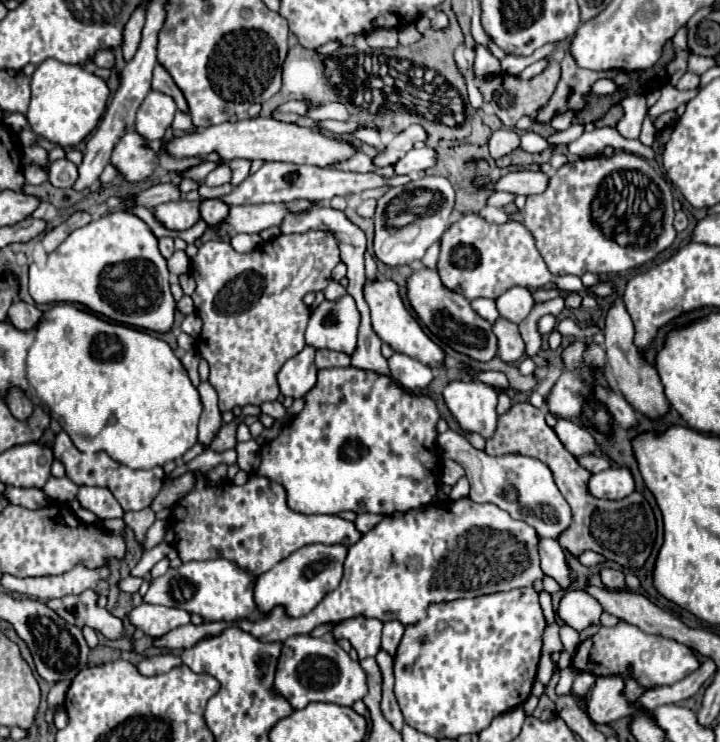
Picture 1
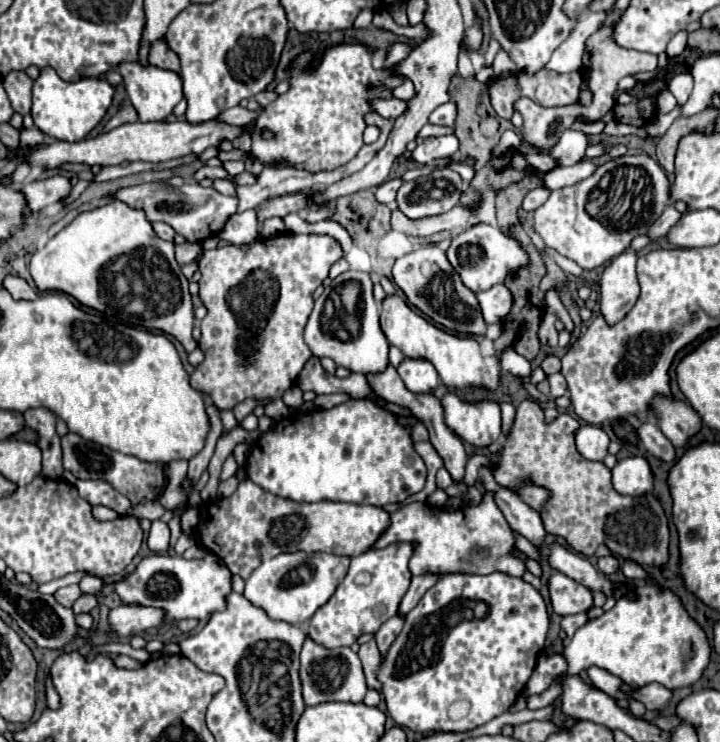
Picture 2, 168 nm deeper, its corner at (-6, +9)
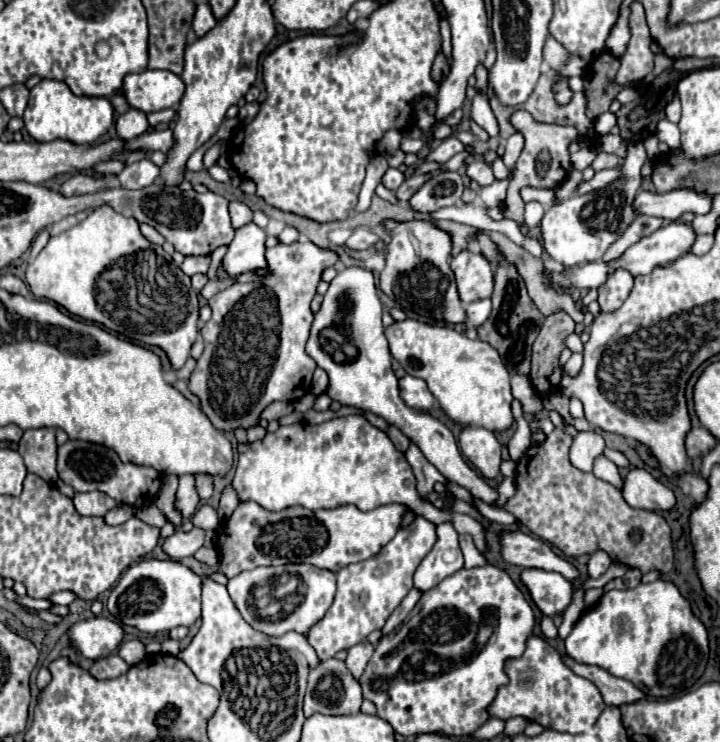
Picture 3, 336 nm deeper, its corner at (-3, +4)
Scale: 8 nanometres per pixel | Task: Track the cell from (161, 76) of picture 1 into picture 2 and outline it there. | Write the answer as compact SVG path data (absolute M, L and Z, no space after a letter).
M165 39L161 41L155 41L151 45L151 53L149 53L149 63L159 67L159 69L167 69L167 71L175 71L175 73L181 73L181 67L179 67L179 57L167 47Z

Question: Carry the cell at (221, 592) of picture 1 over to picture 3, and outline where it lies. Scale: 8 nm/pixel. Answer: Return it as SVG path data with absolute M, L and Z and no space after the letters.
M146 558L146 560L136 562L122 574L120 582L110 590L110 596L106 600L106 610L122 626L132 626L146 634L172 630L176 626L192 626L200 618L200 586L202 586L202 578L198 574L194 574L190 568L182 566L180 562Z

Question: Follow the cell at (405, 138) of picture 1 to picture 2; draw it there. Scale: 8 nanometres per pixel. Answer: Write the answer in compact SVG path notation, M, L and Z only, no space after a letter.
M449 101L449 103L445 103L445 105L439 105L439 109L435 109L435 111L431 113L429 123L433 123L433 125L443 125L443 127L453 127L453 123L455 123L455 113L457 113L457 109L455 109L455 105Z

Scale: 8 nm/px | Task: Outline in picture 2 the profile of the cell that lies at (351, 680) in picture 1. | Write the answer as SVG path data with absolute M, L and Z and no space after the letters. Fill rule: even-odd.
M311 637L305 639L301 649L301 667L299 667L299 679L305 693L305 705L319 705L323 701L351 701L361 703L367 693L367 683L363 675L361 661L351 647L335 647L327 649L325 645L313 641ZM337 659L337 669L335 669Z

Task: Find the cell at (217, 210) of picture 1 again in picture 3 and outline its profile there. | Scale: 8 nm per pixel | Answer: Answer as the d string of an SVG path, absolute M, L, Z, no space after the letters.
M254 222L236 230L234 240L230 242L224 258L222 270L234 278L244 272L256 272L268 268L264 250L266 250L266 232L258 228Z

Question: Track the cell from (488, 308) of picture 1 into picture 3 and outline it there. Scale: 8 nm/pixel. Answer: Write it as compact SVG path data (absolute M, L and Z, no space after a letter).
M484 298L484 300L476 300L472 304L466 306L466 318L472 326L482 326L486 320L488 320L488 314L492 310L492 304L490 304L490 298Z

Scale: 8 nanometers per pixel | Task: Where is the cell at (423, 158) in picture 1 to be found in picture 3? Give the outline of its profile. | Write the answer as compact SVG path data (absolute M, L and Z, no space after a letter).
M450 136L450 138L446 138L444 142L440 142L440 146L438 146L438 148L430 150L430 154L428 154L428 158L426 158L426 160L446 162L448 158L452 158L454 154L458 154L458 152L462 152L462 150L464 150L464 144L462 144L456 136Z

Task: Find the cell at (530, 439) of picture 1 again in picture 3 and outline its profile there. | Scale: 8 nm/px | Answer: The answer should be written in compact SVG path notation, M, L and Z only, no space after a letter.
M556 428L544 444L528 448L516 466L518 490L504 504L504 510L514 514L532 534L562 550L564 556L578 558L604 550L614 562L630 568L670 572L674 548L666 520L656 512L628 506L612 484L574 468L568 460L570 444L572 436Z

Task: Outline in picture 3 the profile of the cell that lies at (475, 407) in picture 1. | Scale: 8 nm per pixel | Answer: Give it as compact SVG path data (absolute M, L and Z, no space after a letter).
M464 428L458 438L458 448L464 458L476 468L484 480L496 480L500 476L500 442L494 432L486 428Z

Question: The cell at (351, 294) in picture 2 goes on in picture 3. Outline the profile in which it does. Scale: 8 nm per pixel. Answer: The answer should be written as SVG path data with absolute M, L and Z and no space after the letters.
M350 266L336 274L330 282L328 292L320 312L314 314L314 324L306 352L314 362L326 370L330 384L328 396L342 406L356 406L384 418L390 426L396 426L410 438L412 444L420 448L430 464L438 468L448 480L468 488L476 498L492 504L498 492L462 458L452 432L430 414L416 412L404 404L398 394L398 378L394 376L390 364L392 356L382 326L382 304L374 286L374 276L370 270Z

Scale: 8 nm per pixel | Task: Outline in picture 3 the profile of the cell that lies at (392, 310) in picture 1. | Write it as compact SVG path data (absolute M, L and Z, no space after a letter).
M414 320L388 326L386 338L394 360L402 364L406 374L422 378L428 384L428 390L452 422L492 432L506 432L514 424L510 374L488 342L470 340L450 326L432 326Z

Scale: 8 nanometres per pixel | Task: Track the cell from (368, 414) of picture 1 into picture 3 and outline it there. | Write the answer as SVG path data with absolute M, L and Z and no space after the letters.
M346 416L346 418L334 418L324 424L292 424L292 426L280 426L276 432L266 434L264 440L250 444L250 448L242 454L238 454L236 474L232 480L232 488L238 494L240 502L256 502L264 506L266 510L284 510L290 506L304 506L308 510L320 510L320 508L338 508L344 504L354 504L360 510L374 510L384 504L404 504L414 514L420 514L428 518L434 524L440 522L452 522L454 530L460 534L470 534L476 542L478 550L486 548L482 524L474 520L468 514L450 514L434 508L432 504L418 498L416 492L416 478L412 474L412 468L408 466L402 452L394 448L390 438L374 428L366 418L362 416Z

